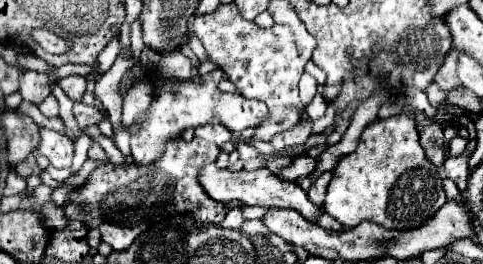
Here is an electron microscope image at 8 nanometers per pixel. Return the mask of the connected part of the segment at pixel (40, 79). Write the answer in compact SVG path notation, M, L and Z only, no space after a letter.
M63 65L59 69L53 69L49 73L41 73L41 71L25 71L21 75L21 87L19 93L23 95L25 101L31 101L35 105L39 105L41 101L45 101L45 97L51 95L51 85L57 83L63 77L69 75L81 75L85 77L87 73L93 73L95 65Z

